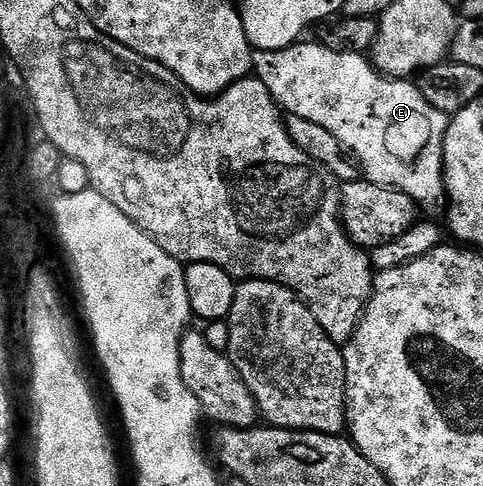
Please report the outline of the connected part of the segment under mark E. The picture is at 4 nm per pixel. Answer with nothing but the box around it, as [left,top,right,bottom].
[251,41,449,212]

